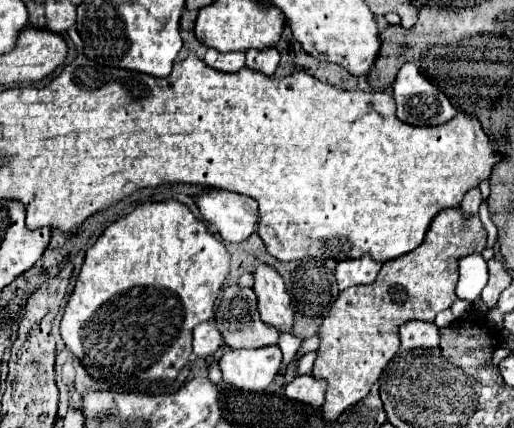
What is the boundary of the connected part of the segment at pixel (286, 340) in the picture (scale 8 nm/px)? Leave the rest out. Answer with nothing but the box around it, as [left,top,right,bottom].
[278,333,300,369]

